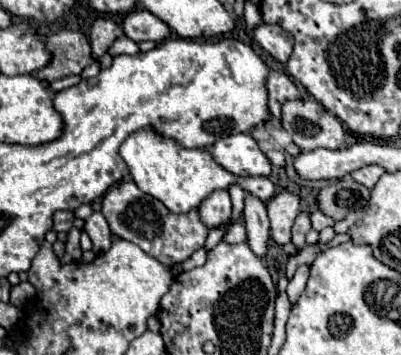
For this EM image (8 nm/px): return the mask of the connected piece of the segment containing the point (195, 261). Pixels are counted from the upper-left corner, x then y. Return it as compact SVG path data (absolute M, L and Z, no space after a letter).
M198 249L190 255L190 259L186 259L182 265L172 267L171 272L174 276L179 275L180 271L189 271L192 267L200 267L206 261L206 249Z

